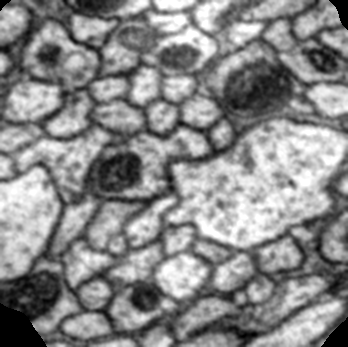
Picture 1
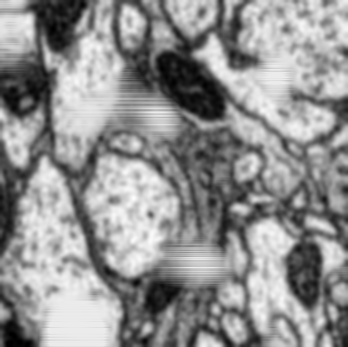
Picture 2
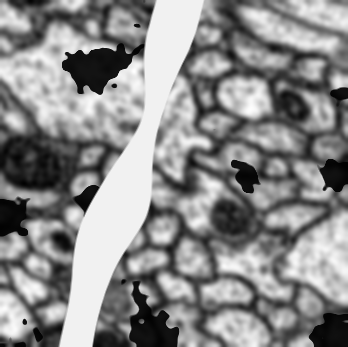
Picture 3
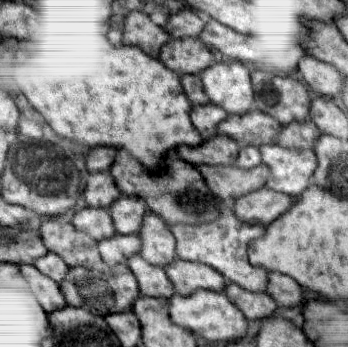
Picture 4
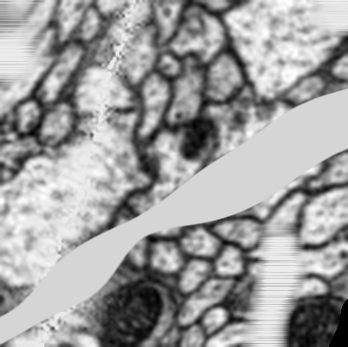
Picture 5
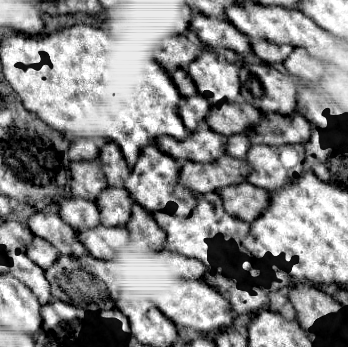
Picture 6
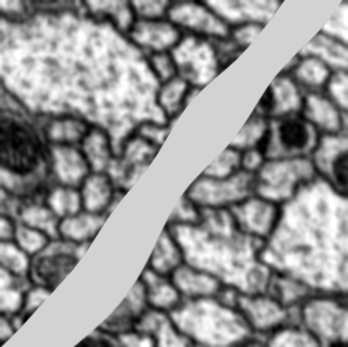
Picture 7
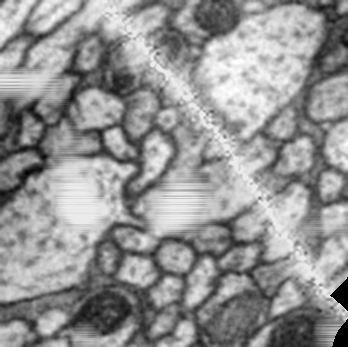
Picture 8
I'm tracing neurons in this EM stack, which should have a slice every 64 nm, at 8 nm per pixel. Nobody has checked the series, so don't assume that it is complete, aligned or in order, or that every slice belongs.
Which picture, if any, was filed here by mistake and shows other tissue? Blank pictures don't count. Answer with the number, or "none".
2

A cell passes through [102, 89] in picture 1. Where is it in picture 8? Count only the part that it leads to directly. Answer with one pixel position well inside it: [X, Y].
[240, 258]

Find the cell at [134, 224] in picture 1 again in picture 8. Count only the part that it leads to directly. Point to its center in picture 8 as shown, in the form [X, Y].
[157, 150]

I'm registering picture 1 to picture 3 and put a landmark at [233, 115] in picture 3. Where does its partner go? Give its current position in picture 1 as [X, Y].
[179, 255]

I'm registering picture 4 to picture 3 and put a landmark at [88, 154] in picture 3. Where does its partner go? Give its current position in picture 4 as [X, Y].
[104, 160]

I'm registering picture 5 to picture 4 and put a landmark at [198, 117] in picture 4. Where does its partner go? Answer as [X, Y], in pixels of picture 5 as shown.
[120, 97]

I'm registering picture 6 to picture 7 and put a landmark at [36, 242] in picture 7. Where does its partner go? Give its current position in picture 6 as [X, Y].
[42, 247]

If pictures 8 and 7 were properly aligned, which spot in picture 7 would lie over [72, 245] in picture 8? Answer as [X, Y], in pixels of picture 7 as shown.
[56, 87]

